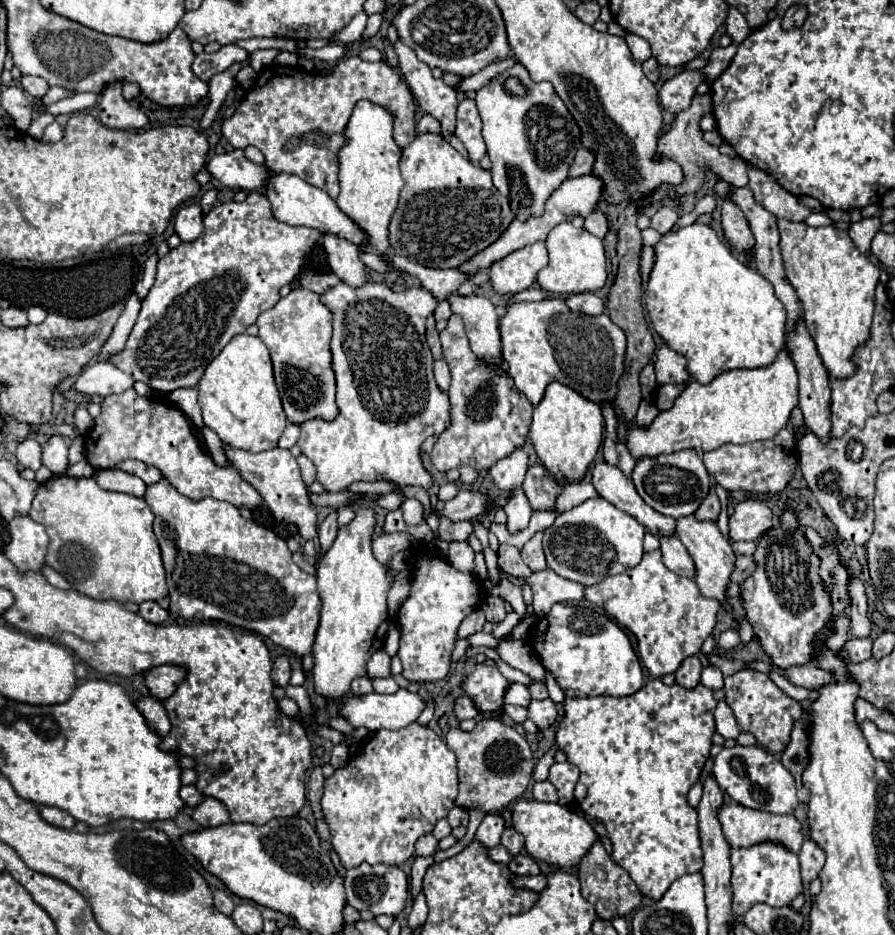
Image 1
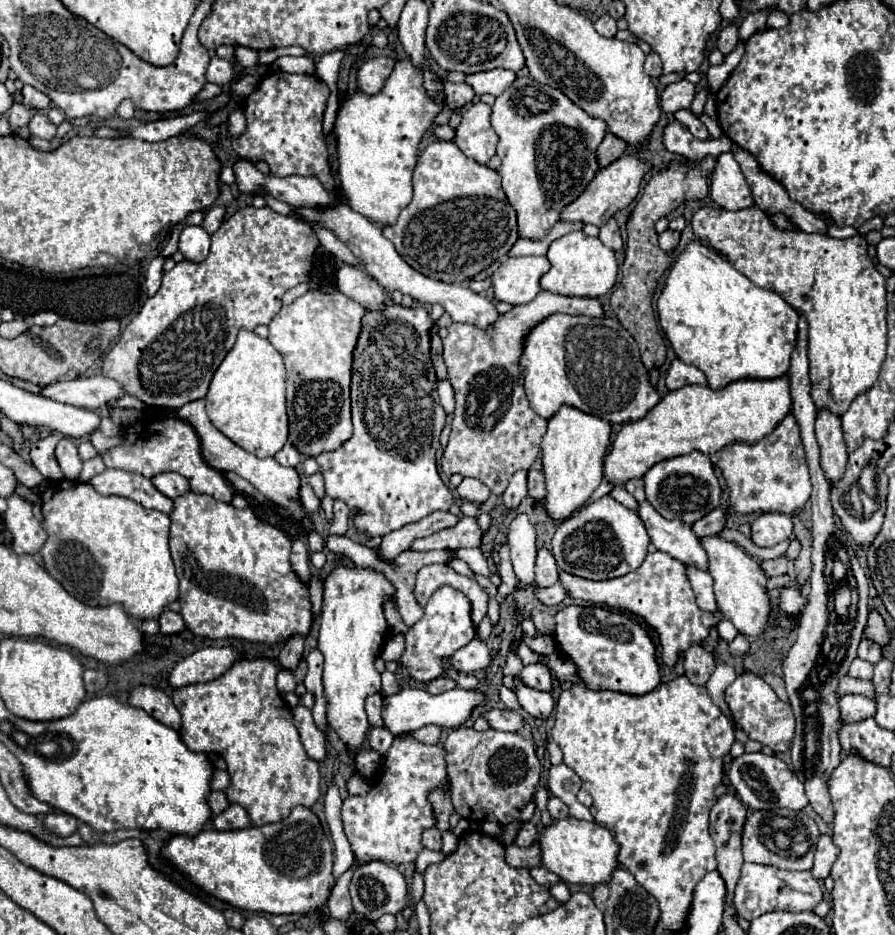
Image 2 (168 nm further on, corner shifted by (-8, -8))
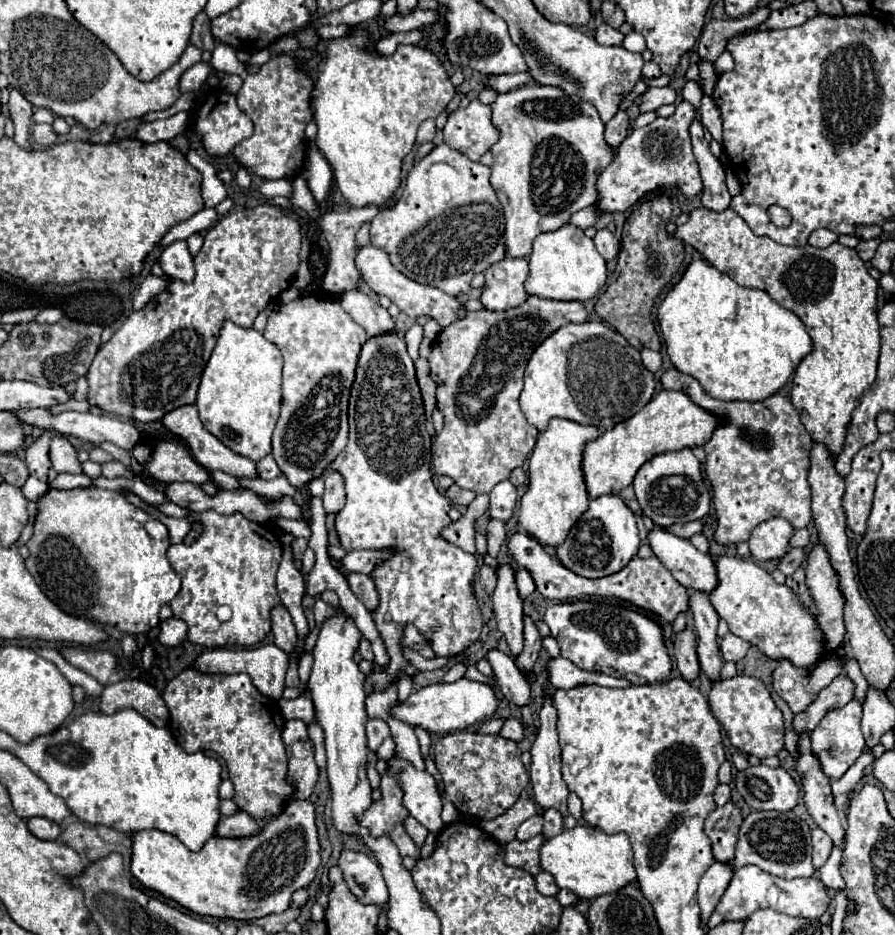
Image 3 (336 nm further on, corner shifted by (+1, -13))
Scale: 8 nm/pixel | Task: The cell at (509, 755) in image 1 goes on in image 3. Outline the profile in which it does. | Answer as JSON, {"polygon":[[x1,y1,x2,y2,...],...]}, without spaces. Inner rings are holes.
{"polygon":[[471,731,449,733,437,741,433,759,445,781,445,799,451,801,457,811,469,813,477,819,495,819,497,815,507,811,529,783,529,773,521,763,519,745,501,735,481,735],[465,753,479,755,483,759,483,765,477,769,465,767]]}

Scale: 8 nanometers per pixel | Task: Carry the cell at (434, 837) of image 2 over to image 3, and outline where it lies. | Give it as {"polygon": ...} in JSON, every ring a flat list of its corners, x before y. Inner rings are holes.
{"polygon":[[409,815,405,821,403,821,403,827,405,827,407,835,409,835,409,837,415,841,415,845,419,845,419,847,421,847,429,831,427,831,427,829,425,829,425,827,423,827,423,825,421,825,421,823,415,819,415,817,411,817,411,815]]}

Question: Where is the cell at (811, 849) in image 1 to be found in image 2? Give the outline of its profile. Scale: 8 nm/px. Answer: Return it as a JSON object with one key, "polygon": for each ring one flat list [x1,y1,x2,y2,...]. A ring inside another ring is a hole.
{"polygon":[[830,834,820,836,820,838,818,838,818,844,816,844,814,866,812,866,812,870,810,870,812,876,814,876,816,880,824,880,824,878,828,878,832,864,838,860,838,854,840,854,840,850,832,844]]}

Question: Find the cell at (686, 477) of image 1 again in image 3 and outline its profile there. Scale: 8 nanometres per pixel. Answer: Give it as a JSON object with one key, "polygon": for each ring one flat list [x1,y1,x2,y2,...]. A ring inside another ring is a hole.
{"polygon":[[687,447,679,451,659,453,645,461,633,479,633,489,643,513,651,517,657,527,703,519,709,513,711,497,701,475,701,463]]}

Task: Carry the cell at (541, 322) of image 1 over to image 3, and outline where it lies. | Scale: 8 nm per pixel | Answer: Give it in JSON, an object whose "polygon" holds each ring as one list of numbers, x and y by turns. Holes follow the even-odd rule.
{"polygon":[[585,321,579,325,569,323,555,331,551,337,547,337,531,355,523,381,525,385,519,397,521,411,525,419,541,433,547,429,553,417,571,419,581,425,595,425,601,431,611,429,613,425,627,421,639,409,643,409,655,391,655,375,641,363,639,351,629,345,623,335,619,335,615,329,601,321]]}

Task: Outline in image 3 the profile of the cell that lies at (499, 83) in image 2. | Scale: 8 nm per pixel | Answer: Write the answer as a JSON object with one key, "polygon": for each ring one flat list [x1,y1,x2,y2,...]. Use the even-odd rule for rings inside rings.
{"polygon":[[513,73,513,75,489,75,485,79,485,85,499,91,499,93,507,93,513,91,525,83,531,83,533,77,531,73]]}

